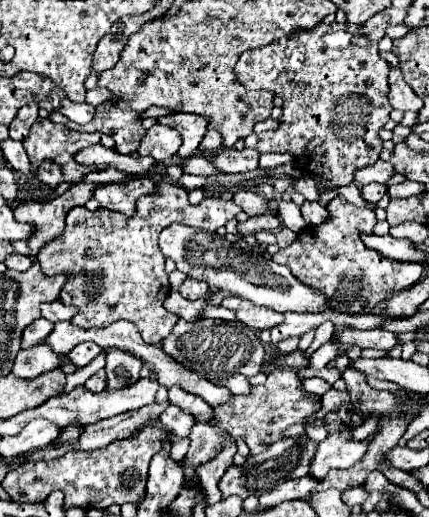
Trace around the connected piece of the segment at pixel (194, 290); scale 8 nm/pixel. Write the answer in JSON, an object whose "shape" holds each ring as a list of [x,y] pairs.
{"shape":[[[186,278],[186,280],[180,284],[178,292],[180,292],[184,298],[188,298],[188,300],[196,300],[196,298],[204,298],[204,296],[206,296],[208,286],[206,286],[206,282],[200,282],[200,280],[194,280],[194,278]]]}

